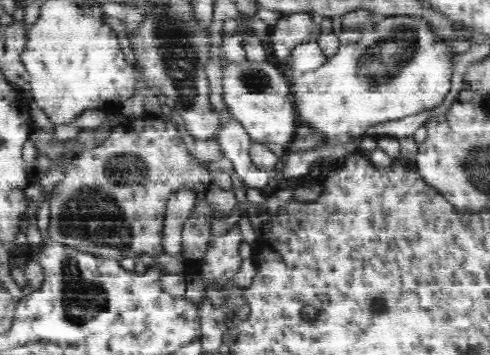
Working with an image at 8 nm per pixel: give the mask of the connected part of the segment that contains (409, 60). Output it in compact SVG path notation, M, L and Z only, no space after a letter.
M386 16L378 19L374 27L364 30L356 43L341 44L324 65L290 81L299 125L322 133L326 145L338 145L370 136L366 128L440 105L450 93L452 55L446 53L446 47L432 30L429 21L422 21L422 17Z

